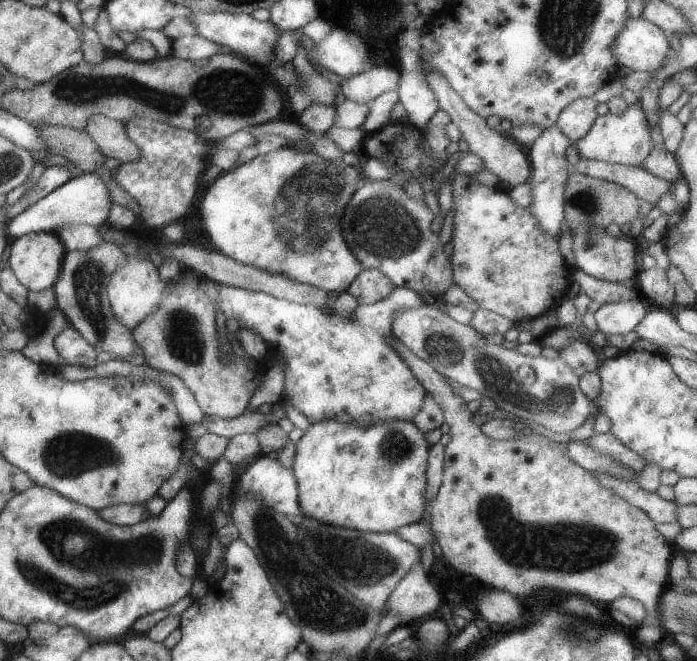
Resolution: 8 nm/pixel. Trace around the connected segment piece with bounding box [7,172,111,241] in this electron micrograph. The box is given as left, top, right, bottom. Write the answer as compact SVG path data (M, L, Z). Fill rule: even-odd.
M96 172L82 173L10 218L7 222L7 238L12 241L29 233L54 232L54 228L61 225L88 224L99 227L108 220L110 202L109 192L99 175Z

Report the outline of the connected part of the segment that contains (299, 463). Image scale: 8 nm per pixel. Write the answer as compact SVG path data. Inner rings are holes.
M327 419L326 421L317 421L310 424L304 431L302 437L294 444L295 456L292 464L292 473L294 474L298 488L298 505L300 511L305 517L315 519L320 523L339 527L344 529L353 529L359 532L370 533L393 533L399 527L418 523L425 512L425 470L427 470L427 452L430 444L423 437L423 433L409 421L388 420L379 421L370 427L357 427L347 423Z

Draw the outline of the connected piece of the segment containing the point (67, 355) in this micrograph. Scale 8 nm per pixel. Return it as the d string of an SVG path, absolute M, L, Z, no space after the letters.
M67 325L54 339L53 344L57 354L65 360L65 365L80 366L93 368L98 362L95 361L97 356L96 350L91 346L73 326Z

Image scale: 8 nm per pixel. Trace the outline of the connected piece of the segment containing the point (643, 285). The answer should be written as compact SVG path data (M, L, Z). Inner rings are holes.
M658 266L642 270L639 274L637 289L644 298L655 302L661 309L671 309L673 305L673 285L665 276L665 270Z

